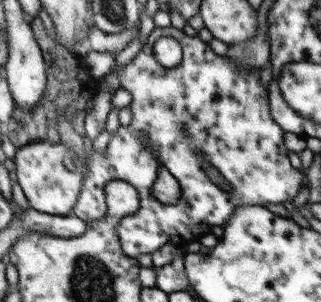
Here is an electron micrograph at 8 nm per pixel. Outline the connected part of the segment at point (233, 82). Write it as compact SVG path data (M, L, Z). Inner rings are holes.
M172 25L166 28L156 27L134 59L117 70L120 87L133 96L129 104L132 120L128 126L119 126L110 138L106 153L100 155L92 148L87 154L87 173L71 214L90 223L103 219L108 212L105 186L111 180L125 180L137 191L139 208L136 213L120 219L116 232L124 254L138 258L140 254L151 254L164 247L173 249L177 246L185 250L188 244L210 233L213 226L222 227L242 206L268 208L269 204L293 202L302 189L304 174L290 163L290 152L284 144L285 132L272 120L268 93L259 81L261 71L258 68L247 71L246 67L239 66L239 62L232 62L230 58L214 53L209 43L202 42L200 37L188 36ZM162 37L175 38L181 44L183 59L174 68L162 67L155 59L153 46ZM145 138L147 147L143 143ZM203 164L212 164L218 170L218 174L228 181L230 192L224 192L210 182ZM160 169L165 169L179 182L181 196L177 204L163 204L152 196L152 186Z

